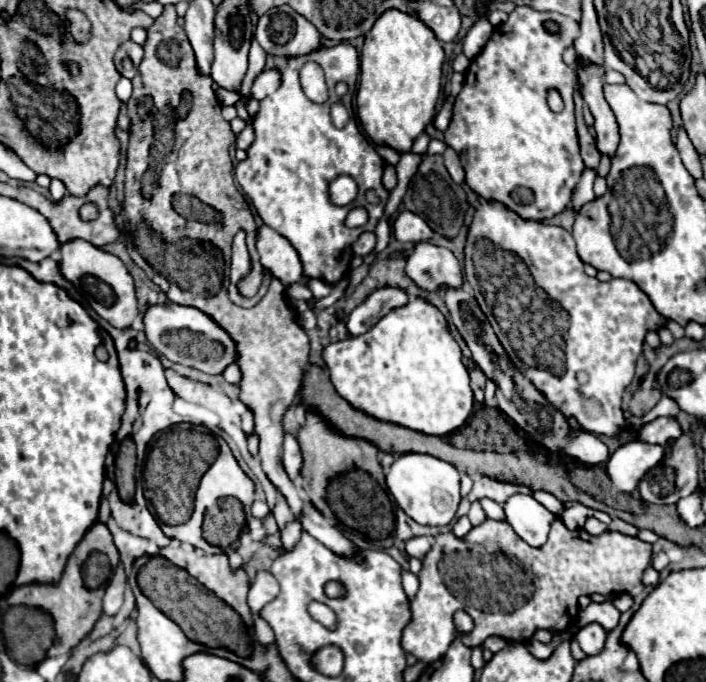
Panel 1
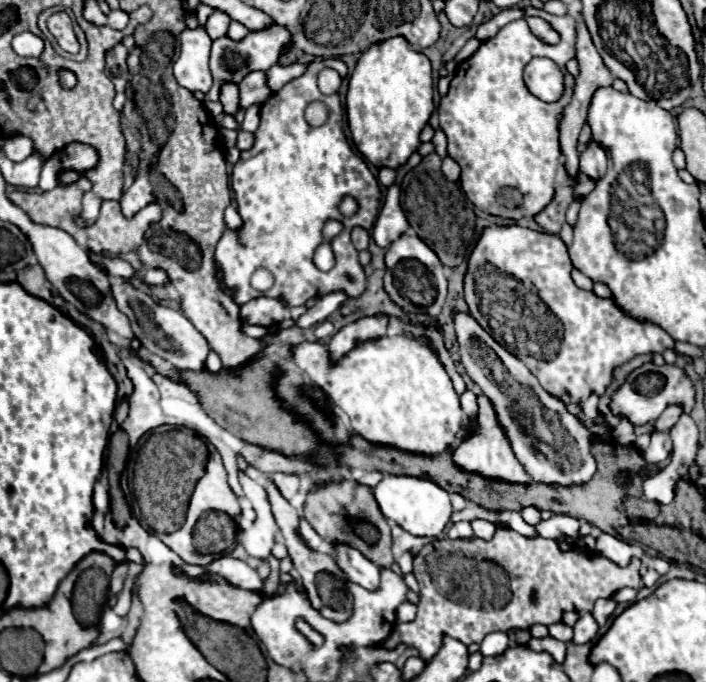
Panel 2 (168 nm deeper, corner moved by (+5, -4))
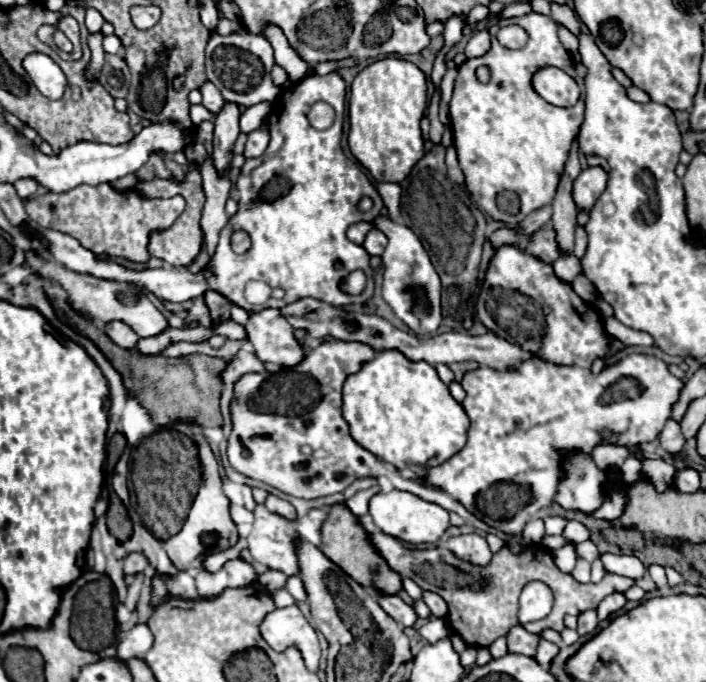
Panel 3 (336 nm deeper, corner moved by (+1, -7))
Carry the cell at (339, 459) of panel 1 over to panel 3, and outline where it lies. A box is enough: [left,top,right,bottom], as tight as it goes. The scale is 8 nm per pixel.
[322,504,402,594]

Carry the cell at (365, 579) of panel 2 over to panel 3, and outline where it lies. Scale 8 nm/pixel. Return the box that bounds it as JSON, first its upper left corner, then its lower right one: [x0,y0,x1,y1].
[376,594,418,628]

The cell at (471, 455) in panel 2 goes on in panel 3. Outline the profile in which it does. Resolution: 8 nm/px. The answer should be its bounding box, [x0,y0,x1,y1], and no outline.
[420,354,684,534]

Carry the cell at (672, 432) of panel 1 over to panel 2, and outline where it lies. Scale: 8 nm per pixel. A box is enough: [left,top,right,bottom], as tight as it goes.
[654,407,682,431]

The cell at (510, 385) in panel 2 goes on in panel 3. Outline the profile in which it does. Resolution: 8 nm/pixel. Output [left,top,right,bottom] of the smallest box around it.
[556,454,606,512]

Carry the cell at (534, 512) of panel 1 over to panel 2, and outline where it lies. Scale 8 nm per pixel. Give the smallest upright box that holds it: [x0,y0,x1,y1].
[534,515,580,539]

